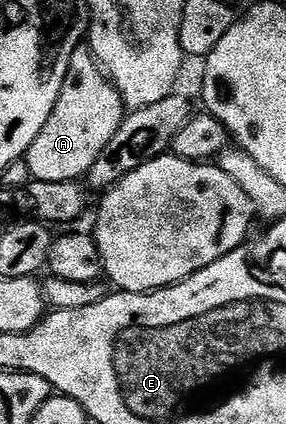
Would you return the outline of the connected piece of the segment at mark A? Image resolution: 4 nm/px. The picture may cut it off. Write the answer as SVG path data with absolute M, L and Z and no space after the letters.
M87 45L77 46L74 56L70 56L66 80L54 112L50 120L46 120L42 132L38 132L26 155L33 179L38 182L74 182L83 179L106 144L110 144L125 117L124 97L120 95L115 82L108 77Z

